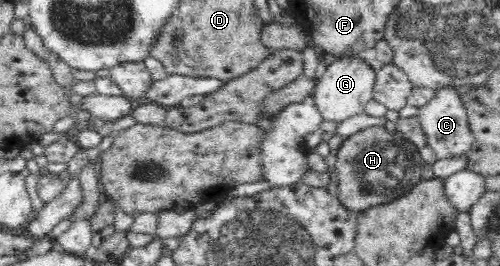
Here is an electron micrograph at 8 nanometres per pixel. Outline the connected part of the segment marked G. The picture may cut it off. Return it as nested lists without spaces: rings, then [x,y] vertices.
[[[355,52],[338,56],[330,64],[323,64],[325,73],[316,83],[314,93],[311,95],[314,104],[324,121],[336,123],[344,122],[354,115],[365,113],[365,106],[374,99],[375,70],[363,59],[361,54]]]

